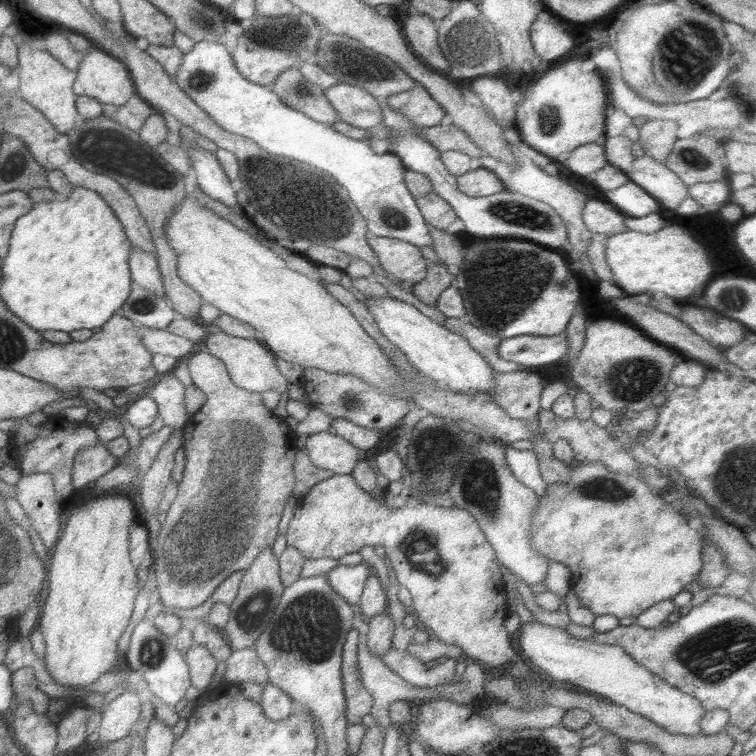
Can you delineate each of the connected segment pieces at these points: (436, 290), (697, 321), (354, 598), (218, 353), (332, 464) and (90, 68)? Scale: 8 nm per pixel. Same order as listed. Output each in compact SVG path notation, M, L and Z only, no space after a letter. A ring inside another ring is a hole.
M441 262L427 264L427 276L411 288L411 296L415 296L419 302L423 302L429 308L435 308L437 298L445 288L449 288L455 280L455 270L449 270Z
M683 306L681 320L703 340L707 340L711 346L717 348L731 348L739 342L743 342L745 328L725 316L719 316L713 310L697 308L697 306Z
M357 564L357 566L335 566L329 574L325 574L329 586L351 606L361 600L365 580L373 574L371 566Z
M217 332L217 334L211 334L205 338L203 342L207 354L211 354L213 358L217 358L227 374L229 374L229 380L233 384L237 384L239 388L243 390L249 390L249 392L279 392L281 396L285 394L285 390L289 390L289 382L279 374L277 370L277 358L275 354L263 344L263 342L255 342L255 340L245 340L245 338L235 338L235 336L229 336L225 332Z
M317 432L307 438L305 444L311 462L327 472L345 476L355 470L355 464L359 462L359 450L351 442L347 442L341 436L329 434L329 432Z
M101 48L83 54L79 70L75 72L73 92L77 96L89 96L101 104L123 106L137 94L135 82L127 66L119 58L111 58Z

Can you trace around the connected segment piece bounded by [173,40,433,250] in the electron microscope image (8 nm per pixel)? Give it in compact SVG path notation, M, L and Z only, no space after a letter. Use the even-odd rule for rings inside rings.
M219 40L195 42L191 52L183 56L173 80L223 130L255 140L255 144L271 156L307 162L333 176L349 192L351 202L361 212L361 218L373 236L401 240L417 250L423 246L433 248L427 224L417 208L417 200L405 186L405 166L397 154L373 154L369 140L353 140L343 136L331 126L315 122L285 106L269 86L259 86L245 80L241 72L237 72L231 54L227 54Z

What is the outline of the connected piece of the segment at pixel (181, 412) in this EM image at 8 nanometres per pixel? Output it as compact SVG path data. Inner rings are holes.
M173 374L157 376L157 382L151 388L147 388L145 394L155 400L165 428L183 428L187 424L189 418L183 402L185 386Z

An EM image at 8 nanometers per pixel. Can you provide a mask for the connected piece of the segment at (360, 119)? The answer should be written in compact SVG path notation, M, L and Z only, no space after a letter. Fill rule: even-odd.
M333 84L325 90L325 98L337 112L337 118L355 128L361 130L379 128L385 118L381 102L377 102L373 94L365 92L359 86Z

